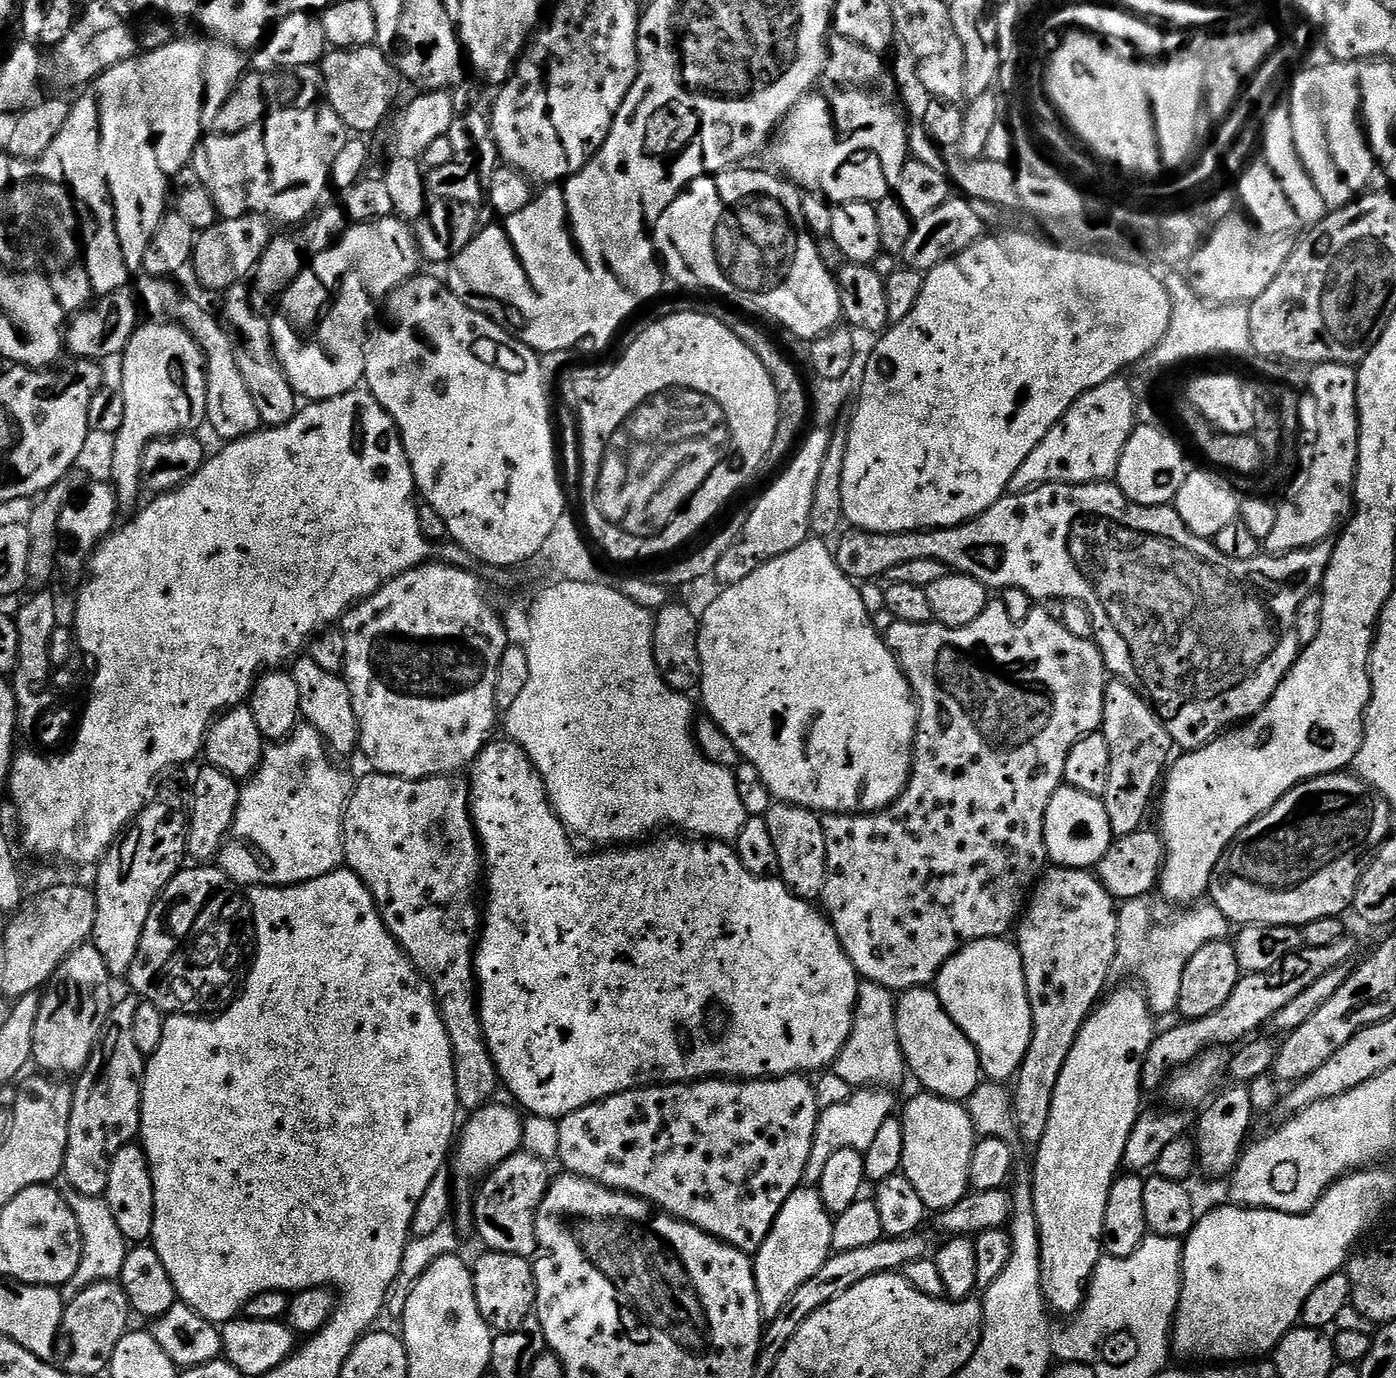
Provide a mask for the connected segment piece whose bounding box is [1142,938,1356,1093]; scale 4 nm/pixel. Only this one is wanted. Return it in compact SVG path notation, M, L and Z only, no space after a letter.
M1351 938L1334 942L1330 946L1301 946L1295 952L1286 954L1282 962L1270 966L1270 970L1249 972L1241 975L1234 986L1234 994L1214 1014L1206 1014L1206 1018L1180 1022L1177 1028L1168 1028L1164 1033L1153 1039L1150 1050L1144 1056L1144 1070L1142 1073L1142 1088L1145 1093L1156 1092L1165 1087L1168 1077L1178 1068L1184 1067L1191 1060L1196 1060L1209 1048L1239 1045L1259 1030L1263 1024L1267 1025L1282 1006L1294 1002L1306 986L1318 982L1322 974L1330 974L1338 966L1349 963L1356 952L1356 944Z

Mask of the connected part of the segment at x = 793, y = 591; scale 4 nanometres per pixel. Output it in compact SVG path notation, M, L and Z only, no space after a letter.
M809 538L803 540L798 546L794 546L794 550L790 550L786 554L782 554L778 558L774 558L768 564L763 564L758 570L754 570L754 574L750 574L750 578L742 578L742 582L727 585L723 589L724 592L708 609L705 610L704 616L699 617L700 633L698 634L698 654L702 662L702 678L698 689L698 697L704 703L707 719L712 720L718 726L722 726L722 730L726 730L726 738L730 738L730 742L734 742L734 746L740 752L741 757L747 763L753 764L758 769L758 774L762 774L762 782L766 782L766 786L770 790L770 794L780 802L785 804L797 804L803 808L808 808L811 812L817 814L875 814L881 812L884 808L891 808L893 802L904 793L904 787L908 785L908 779L912 773L912 750L916 743L916 730L918 727L918 704L912 695L912 687L908 684L907 678L904 677L904 671L901 670L896 656L888 649L885 637L874 630L870 608L864 605L864 600L860 597L857 585L845 572L838 566L833 549L828 548L823 539Z

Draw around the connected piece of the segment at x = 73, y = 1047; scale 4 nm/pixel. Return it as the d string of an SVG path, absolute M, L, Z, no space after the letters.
M91 942L81 944L61 962L58 970L48 979L40 997L40 1009L34 1026L32 1059L35 1067L44 1074L84 1071L86 1062L96 1045L98 1034L106 1022L114 1003L114 978L102 962L102 954Z

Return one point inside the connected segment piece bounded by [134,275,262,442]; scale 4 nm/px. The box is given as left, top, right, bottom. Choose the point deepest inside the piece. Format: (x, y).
(230, 411)

